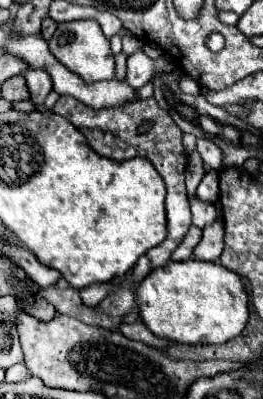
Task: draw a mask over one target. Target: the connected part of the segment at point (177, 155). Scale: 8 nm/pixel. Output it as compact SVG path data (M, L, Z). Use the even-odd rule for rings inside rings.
M61 96L53 108L53 112L61 114L63 118L67 118L79 132L85 134L89 146L93 152L97 152L99 156L105 158L113 158L113 160L127 160L127 158L135 158L135 156L143 156L147 158L155 170L161 174L165 186L167 186L167 200L165 200L165 208L167 208L167 238L157 244L155 248L151 248L147 252L151 266L159 268L163 266L169 256L173 254L173 250L179 246L179 242L183 240L185 232L191 226L191 210L189 210L189 200L187 200L187 192L185 192L185 170L187 170L187 154L183 150L181 144L181 136L183 132L177 128L177 124L173 122L173 118L159 108L159 104L149 98L149 100L131 100L119 108L101 108L101 110L93 110L91 106L71 98L71 96ZM143 120L153 120L153 130L149 134L141 134L139 126Z

